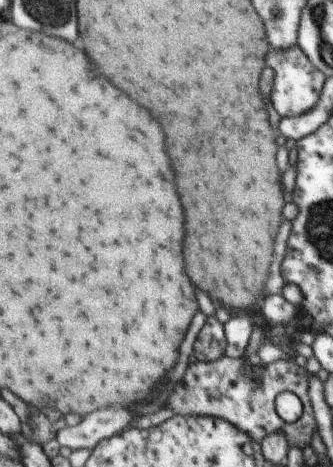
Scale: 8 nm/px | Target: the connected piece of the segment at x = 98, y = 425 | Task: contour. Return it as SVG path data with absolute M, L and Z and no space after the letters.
M100 409L90 413L82 423L62 428L55 439L62 447L69 447L72 451L77 449L94 449L99 441L112 437L130 423L132 413L126 409Z

